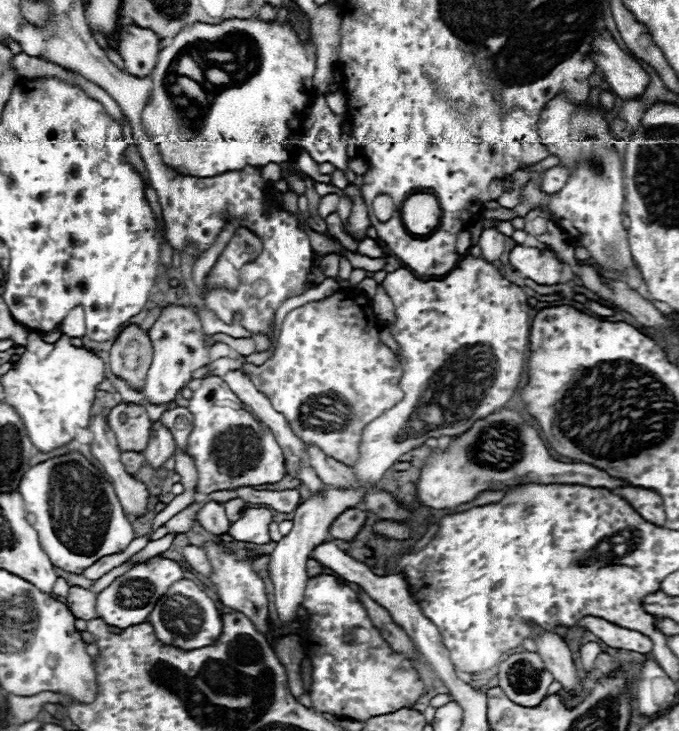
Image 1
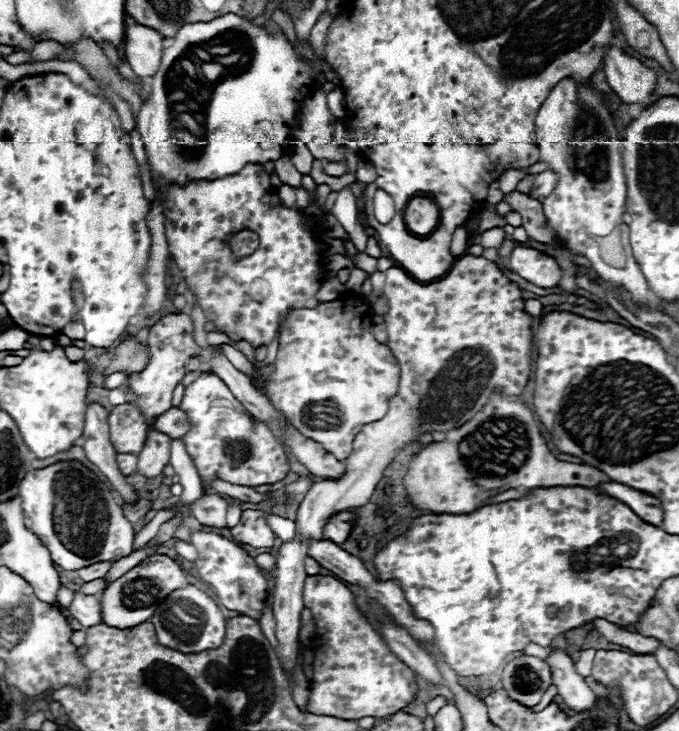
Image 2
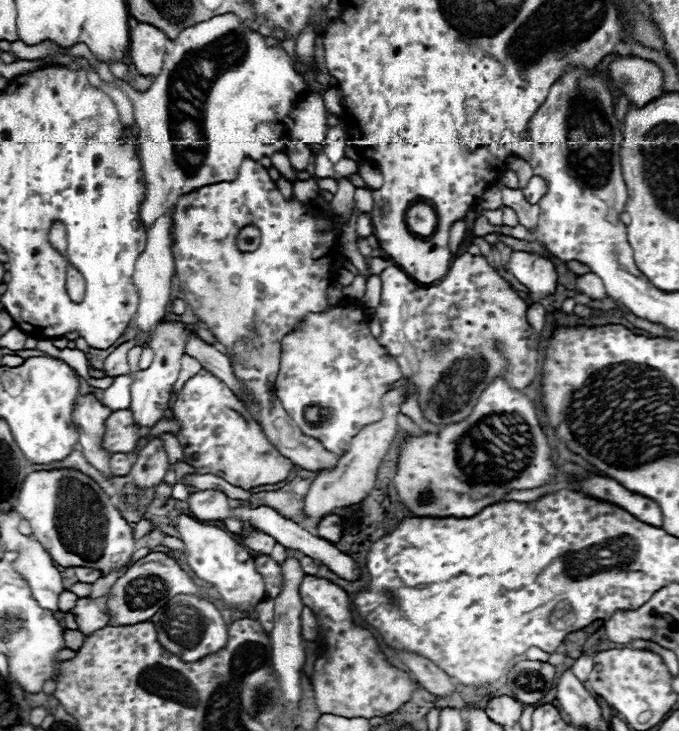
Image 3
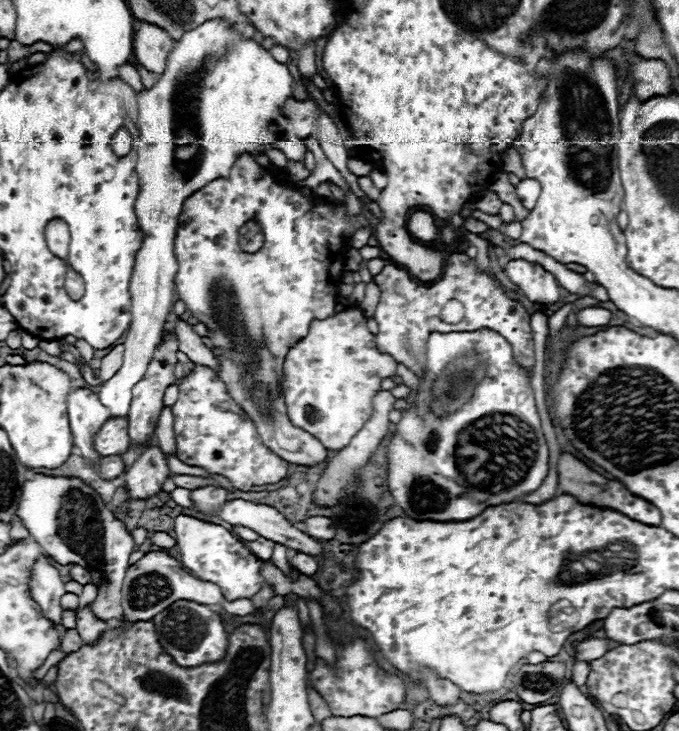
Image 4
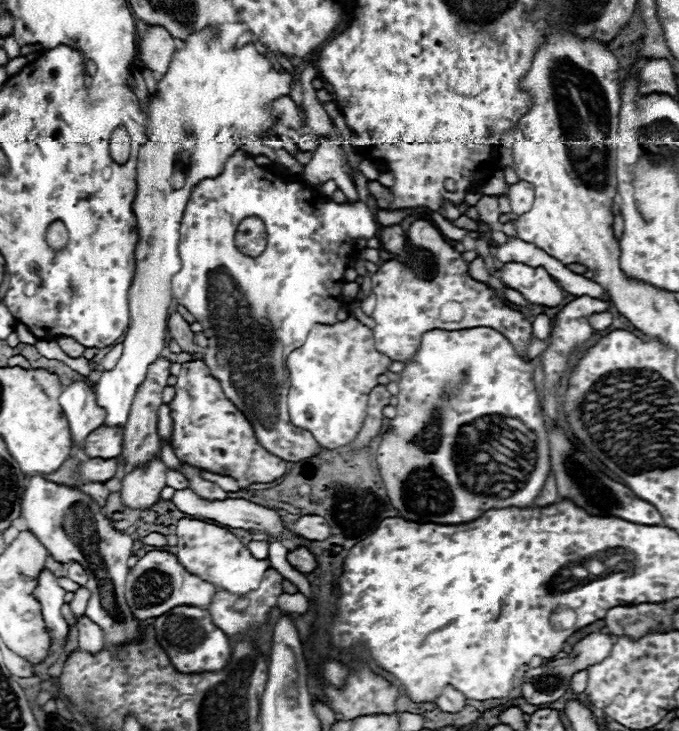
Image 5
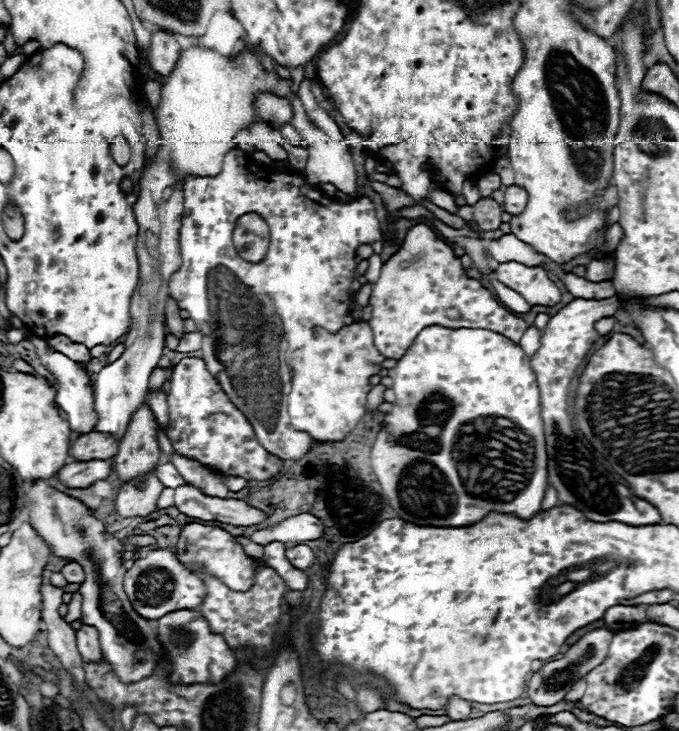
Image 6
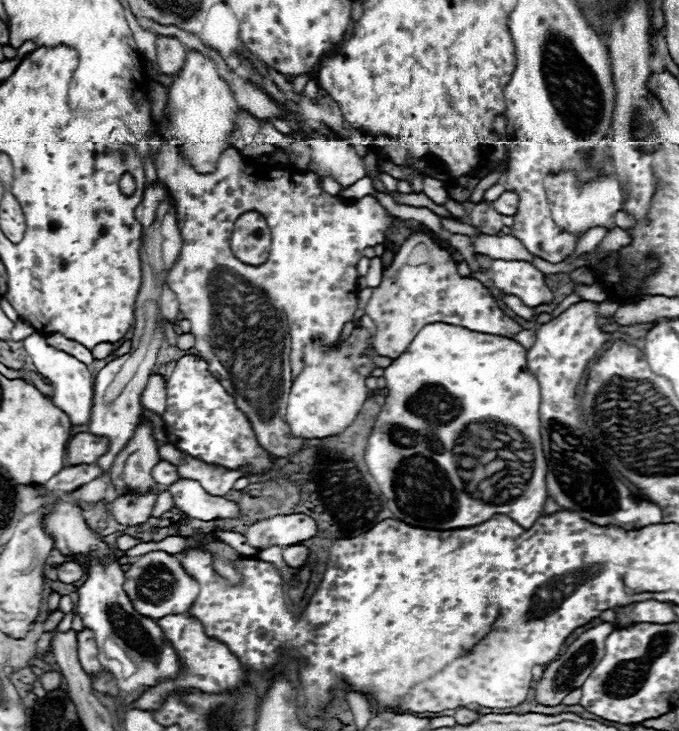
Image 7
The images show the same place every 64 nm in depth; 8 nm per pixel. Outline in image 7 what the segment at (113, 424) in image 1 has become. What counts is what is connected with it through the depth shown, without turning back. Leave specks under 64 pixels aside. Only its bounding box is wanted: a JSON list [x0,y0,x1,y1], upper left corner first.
[66,432,110,464]

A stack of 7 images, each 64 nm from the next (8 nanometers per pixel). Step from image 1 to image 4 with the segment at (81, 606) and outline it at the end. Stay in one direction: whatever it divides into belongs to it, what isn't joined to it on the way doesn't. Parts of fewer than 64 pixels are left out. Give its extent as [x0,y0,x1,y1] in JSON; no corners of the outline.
[76,604,108,644]

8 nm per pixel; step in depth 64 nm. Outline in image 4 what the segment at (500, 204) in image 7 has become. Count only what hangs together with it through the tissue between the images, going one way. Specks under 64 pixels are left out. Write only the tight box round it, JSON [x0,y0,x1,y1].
[516,178,540,210]

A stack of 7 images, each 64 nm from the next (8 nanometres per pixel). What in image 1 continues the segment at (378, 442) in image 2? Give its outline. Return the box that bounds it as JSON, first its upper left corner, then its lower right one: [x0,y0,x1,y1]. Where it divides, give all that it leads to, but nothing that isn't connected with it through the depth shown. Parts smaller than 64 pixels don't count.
[270,256,530,632]

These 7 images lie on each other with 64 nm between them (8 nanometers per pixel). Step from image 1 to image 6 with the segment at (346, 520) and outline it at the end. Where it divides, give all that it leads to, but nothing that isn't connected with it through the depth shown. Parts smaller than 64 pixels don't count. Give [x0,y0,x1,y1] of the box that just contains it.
[252,514,324,544]

